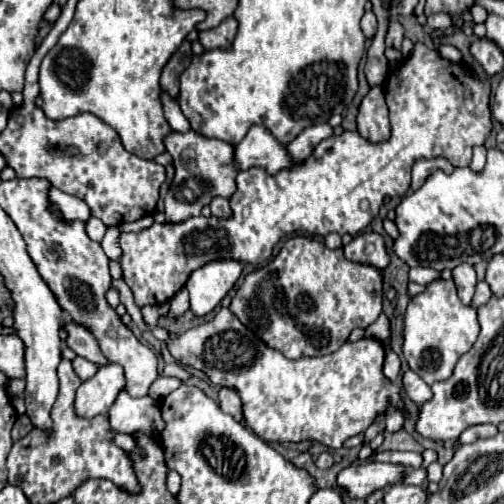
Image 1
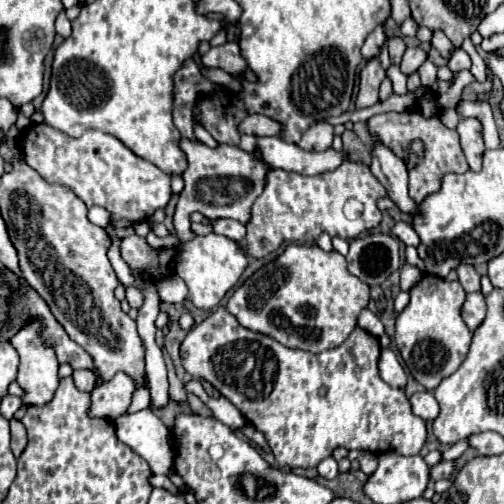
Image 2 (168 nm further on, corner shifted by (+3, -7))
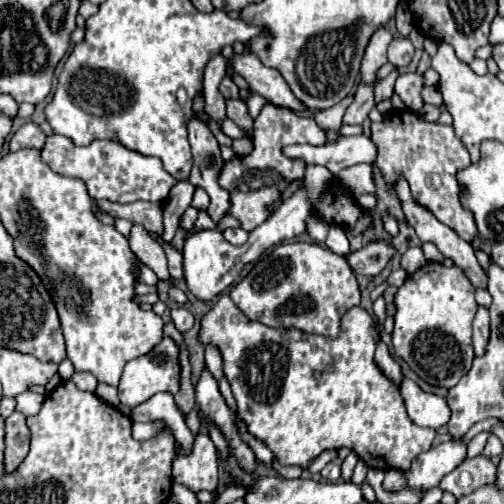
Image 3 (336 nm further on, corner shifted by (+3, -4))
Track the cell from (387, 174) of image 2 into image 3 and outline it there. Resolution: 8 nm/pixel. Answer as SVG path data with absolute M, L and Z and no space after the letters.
M398 181L398 185L396 185L394 189L396 189L396 195L398 195L400 203L402 203L404 215L406 215L406 219L408 219L408 223L414 227L416 235L420 237L420 241L422 241L422 243L434 243L434 245L440 249L440 253L442 253L444 257L450 257L450 259L464 271L464 275L470 279L470 283L472 283L474 287L486 289L486 287L488 287L488 275L486 275L486 271L480 267L480 263L478 263L478 259L476 259L476 255L474 255L472 245L466 243L464 239L460 239L452 229L448 229L448 225L444 225L444 223L440 223L436 217L432 217L432 213L428 213L422 205L416 205L416 201L412 201L412 195L410 195L410 189L408 189L406 181Z

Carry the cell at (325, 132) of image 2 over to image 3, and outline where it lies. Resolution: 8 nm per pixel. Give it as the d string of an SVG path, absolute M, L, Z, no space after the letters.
M350 95L350 97L344 97L340 103L336 103L336 105L330 107L330 109L316 111L316 113L314 113L316 123L318 123L324 131L328 131L328 129L338 131L340 125L342 125L342 115L344 115L344 111L346 111L346 107L348 107L350 103L352 103L352 95Z

